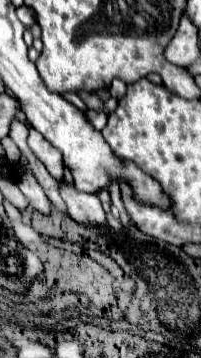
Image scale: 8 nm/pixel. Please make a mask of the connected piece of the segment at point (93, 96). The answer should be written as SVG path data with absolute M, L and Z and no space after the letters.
M80 91L77 94L79 95L79 97L81 97L81 99L83 99L84 103L89 109L103 111L103 101L95 92L89 93L85 91Z

